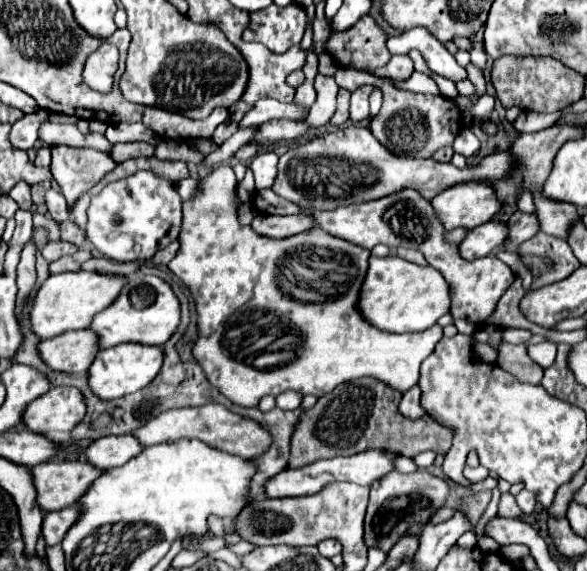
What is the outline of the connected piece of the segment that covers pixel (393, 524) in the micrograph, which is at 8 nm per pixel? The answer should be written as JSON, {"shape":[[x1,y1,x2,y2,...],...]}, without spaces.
{"shape":[[420,469,412,475,402,475,400,471,394,471,382,477,380,481,374,481,370,487,370,505,364,523,366,547,378,547,388,553,400,541,400,537,406,535,408,529,412,529,414,525,430,523,430,517,446,503,448,495,448,483,428,473,426,469]]}

